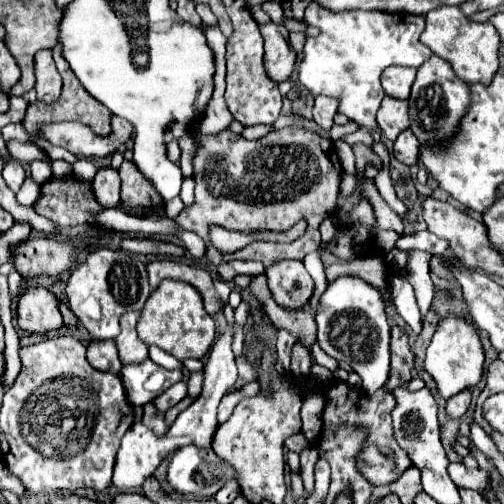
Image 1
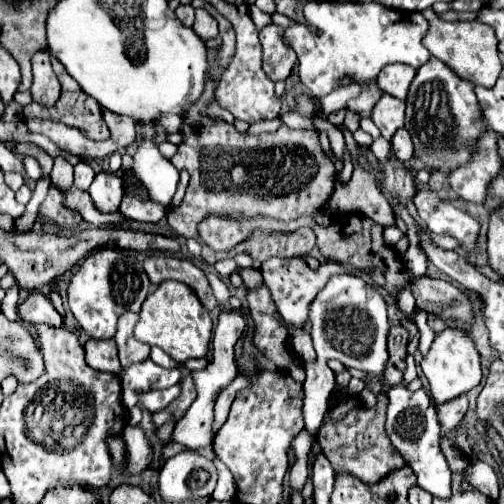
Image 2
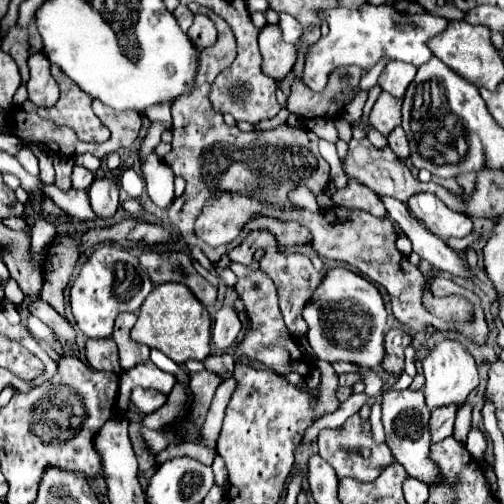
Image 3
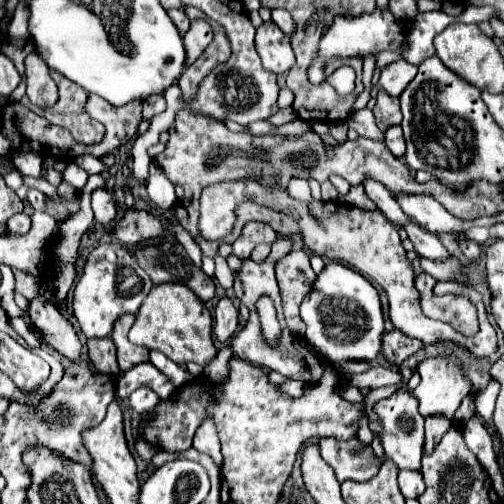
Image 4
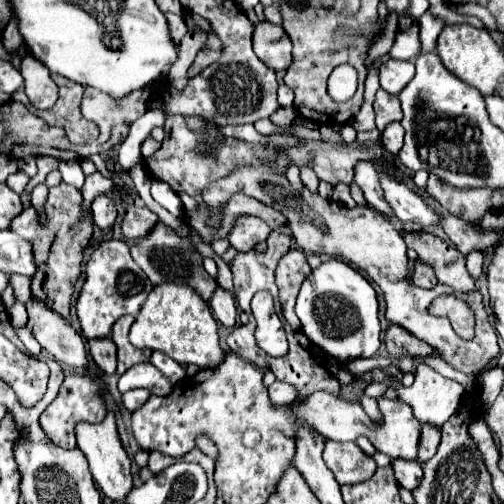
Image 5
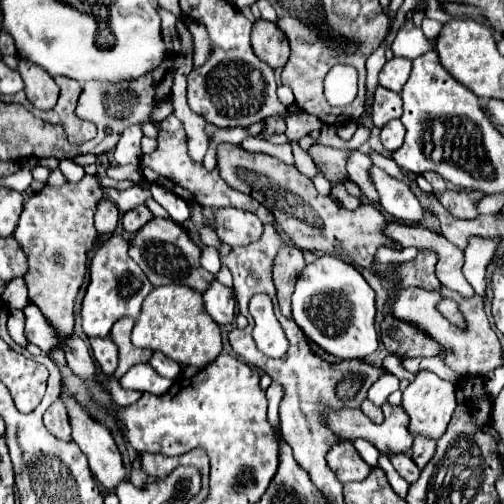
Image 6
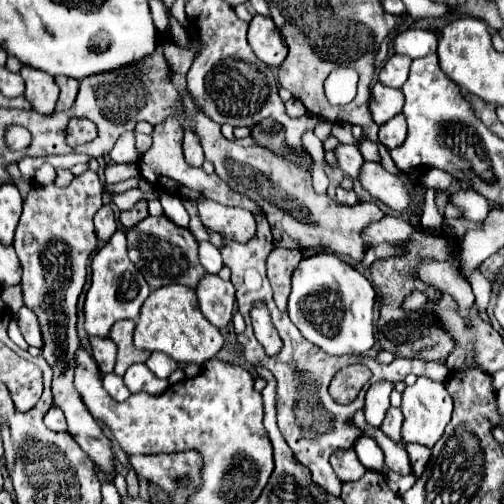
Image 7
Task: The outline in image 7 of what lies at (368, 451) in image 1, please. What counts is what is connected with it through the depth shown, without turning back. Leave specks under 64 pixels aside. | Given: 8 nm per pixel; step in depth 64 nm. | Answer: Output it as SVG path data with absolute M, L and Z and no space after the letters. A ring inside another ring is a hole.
M354 448L336 450L336 452L330 456L330 464L332 464L336 476L340 478L340 482L360 480L360 476L364 476L364 472L366 472L366 468L364 468L362 462L358 460Z

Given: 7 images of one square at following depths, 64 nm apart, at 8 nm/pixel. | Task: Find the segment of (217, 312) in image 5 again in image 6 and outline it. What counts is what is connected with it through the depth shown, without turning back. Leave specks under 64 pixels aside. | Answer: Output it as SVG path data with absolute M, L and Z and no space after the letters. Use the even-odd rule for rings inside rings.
M212 280L210 288L204 292L204 306L216 322L234 322L236 318L236 300L232 288L220 284L218 280Z

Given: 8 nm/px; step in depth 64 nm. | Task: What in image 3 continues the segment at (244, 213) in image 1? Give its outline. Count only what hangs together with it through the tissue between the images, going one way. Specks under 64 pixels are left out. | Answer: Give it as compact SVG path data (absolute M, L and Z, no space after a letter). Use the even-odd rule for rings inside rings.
M214 20L218 28L216 44L202 50L202 60L194 88L183 94L172 104L172 152L164 156L166 164L176 176L186 178L186 194L182 196L182 208L178 216L170 216L172 224L180 228L180 234L188 244L202 244L196 238L192 226L200 216L204 204L218 190L246 192L256 196L262 204L272 204L290 210L294 204L288 192L296 186L306 186L314 196L318 196L330 184L330 166L318 152L318 136L308 128L290 128L288 124L278 126L268 132L240 132L236 126L228 126L216 110L212 110L208 94L220 70L228 68L236 58L236 40L232 28L224 20Z

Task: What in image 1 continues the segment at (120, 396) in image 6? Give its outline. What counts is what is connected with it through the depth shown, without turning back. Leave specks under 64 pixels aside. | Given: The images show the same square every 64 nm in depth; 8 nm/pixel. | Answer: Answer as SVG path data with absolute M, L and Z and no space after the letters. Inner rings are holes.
M178 382L178 384L170 386L164 394L160 394L160 396L154 400L154 404L156 404L156 408L158 408L160 412L166 412L168 408L176 406L182 398L186 398L186 394L188 394L186 382Z

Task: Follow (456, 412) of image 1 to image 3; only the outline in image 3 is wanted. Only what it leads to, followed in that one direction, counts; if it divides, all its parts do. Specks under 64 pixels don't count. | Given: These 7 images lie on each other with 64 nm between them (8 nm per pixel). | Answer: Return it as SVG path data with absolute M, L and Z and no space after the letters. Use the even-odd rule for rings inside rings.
M458 404L456 408L448 406L448 408L434 408L434 410L432 410L432 418L430 418L432 442L440 442L442 438L452 436L452 428L454 428L456 412L458 412L460 408L462 408L462 404Z

